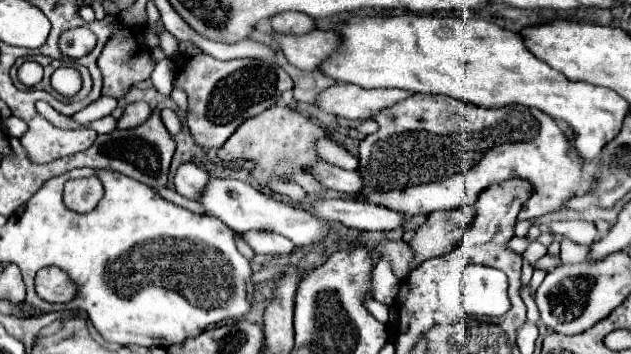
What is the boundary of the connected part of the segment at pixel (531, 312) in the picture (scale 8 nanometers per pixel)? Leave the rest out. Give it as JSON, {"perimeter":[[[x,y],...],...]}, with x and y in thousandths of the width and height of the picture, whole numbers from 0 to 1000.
{"perimeter":[[[834,802],[830,808],[830,819],[827,819],[827,847],[830,847],[830,859],[834,859],[834,870],[837,870],[837,904],[840,910],[853,910],[853,898],[856,898],[856,887],[853,887],[853,870],[849,870],[849,859],[846,859],[846,847],[843,847],[843,836],[840,836],[840,802]]]}

